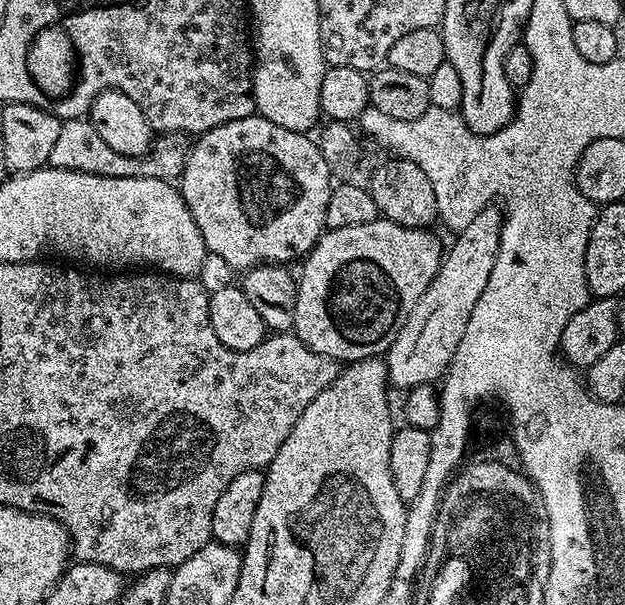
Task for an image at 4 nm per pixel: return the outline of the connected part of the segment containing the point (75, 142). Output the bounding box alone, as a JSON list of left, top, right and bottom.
[49,119,191,183]

